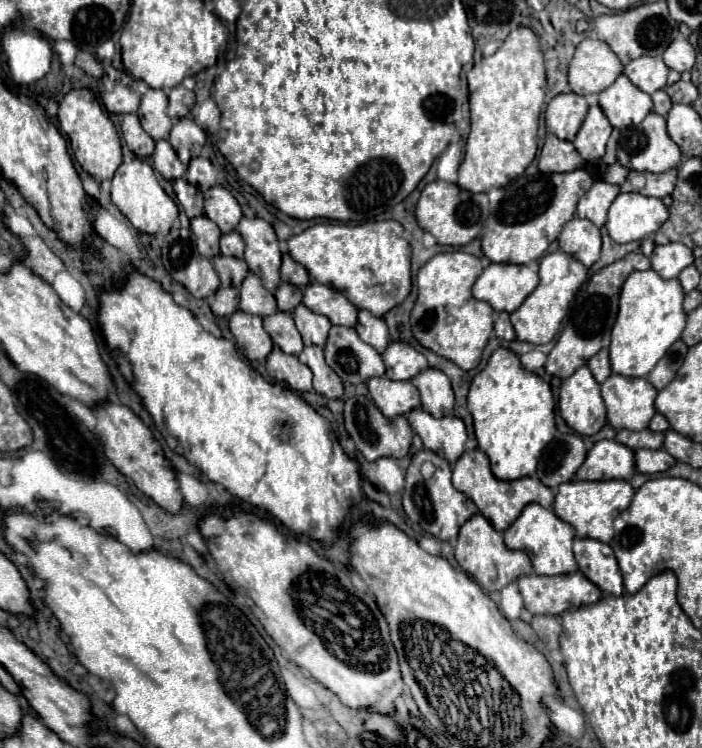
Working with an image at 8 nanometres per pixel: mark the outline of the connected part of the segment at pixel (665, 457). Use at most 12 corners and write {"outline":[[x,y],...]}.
{"outline":[[665,449],[635,451],[637,471],[653,475],[673,467]]}

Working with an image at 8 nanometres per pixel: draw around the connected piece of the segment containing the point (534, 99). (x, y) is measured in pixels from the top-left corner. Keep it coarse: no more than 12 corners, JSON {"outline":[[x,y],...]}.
{"outline":[[529,27],[469,73],[457,185],[505,187],[537,153],[545,61]]}

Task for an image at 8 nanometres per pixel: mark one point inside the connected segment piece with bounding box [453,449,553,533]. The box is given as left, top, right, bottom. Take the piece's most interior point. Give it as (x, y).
(500, 502)

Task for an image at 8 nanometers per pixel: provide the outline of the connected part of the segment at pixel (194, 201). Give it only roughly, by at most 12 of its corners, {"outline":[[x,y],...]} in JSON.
{"outline":[[181,177],[173,181],[189,219],[203,215],[203,193]]}

